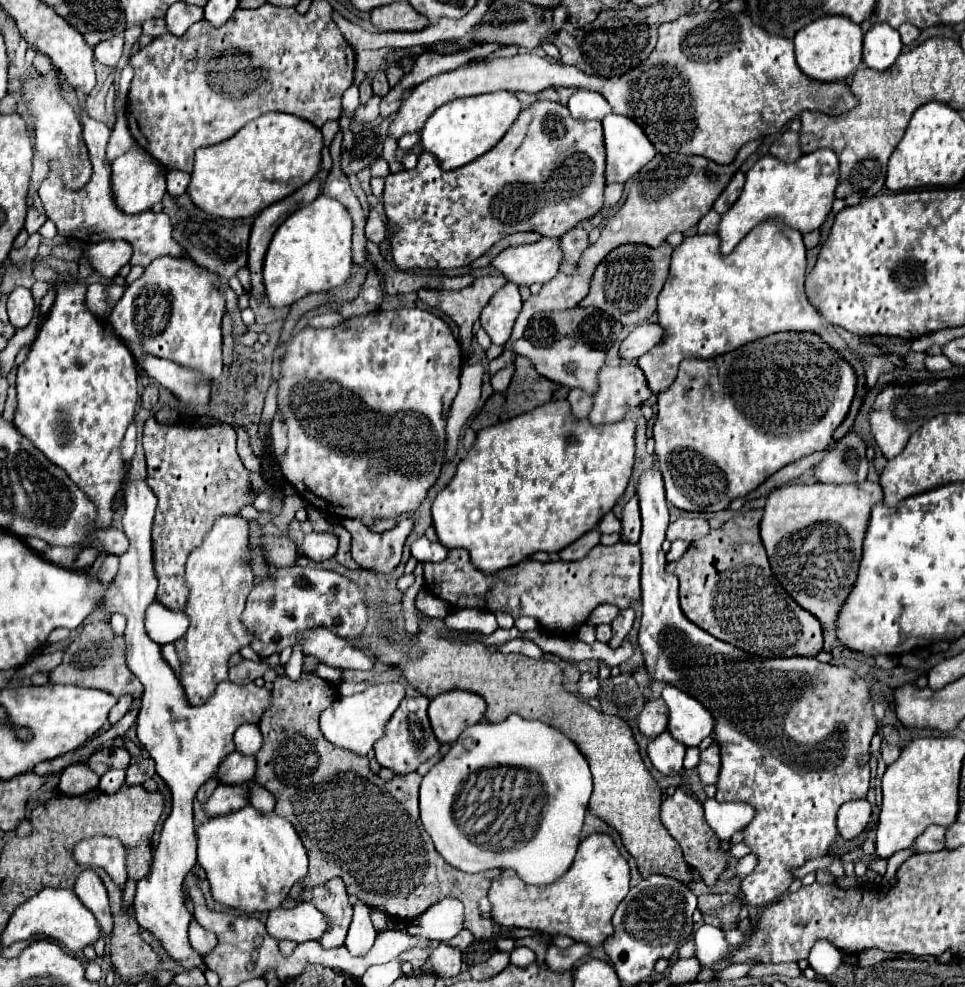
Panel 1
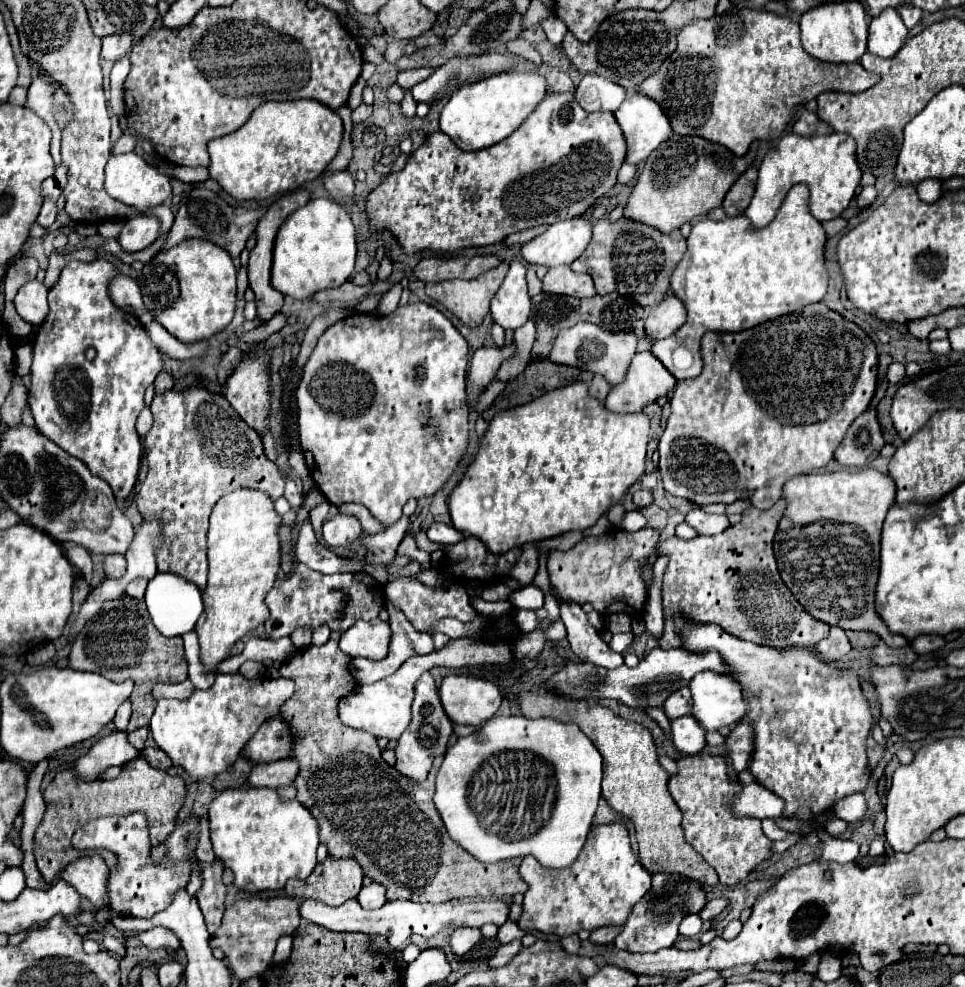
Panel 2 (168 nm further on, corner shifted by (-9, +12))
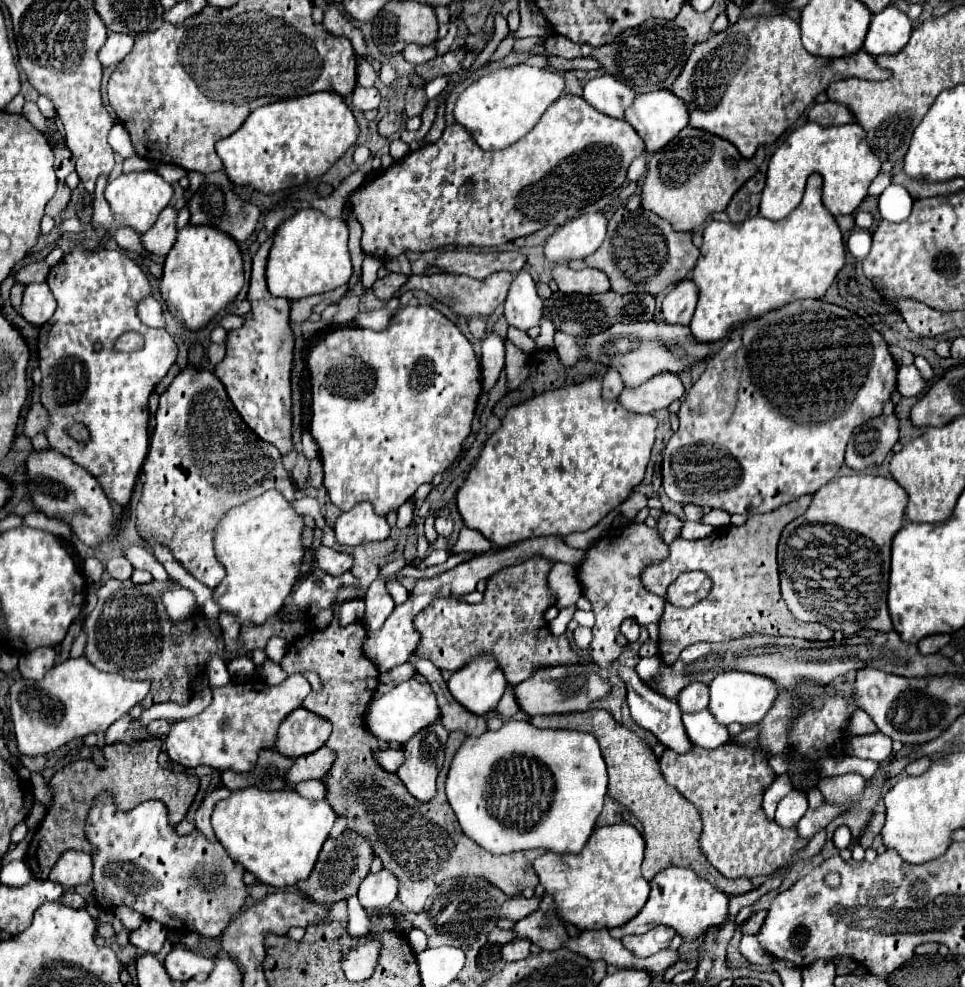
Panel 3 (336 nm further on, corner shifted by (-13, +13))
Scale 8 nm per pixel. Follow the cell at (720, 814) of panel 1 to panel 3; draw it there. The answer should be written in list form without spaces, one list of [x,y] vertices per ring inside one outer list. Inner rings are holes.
[[[791,791],[789,795],[785,795],[779,801],[775,821],[781,827],[791,827],[791,825],[799,823],[799,819],[805,815],[805,811],[807,811],[807,795],[803,791]]]

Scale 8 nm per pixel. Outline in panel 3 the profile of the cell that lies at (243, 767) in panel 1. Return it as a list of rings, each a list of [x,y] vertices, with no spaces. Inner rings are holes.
[[[303,707],[295,709],[279,727],[275,749],[287,757],[309,755],[327,743],[331,723]]]

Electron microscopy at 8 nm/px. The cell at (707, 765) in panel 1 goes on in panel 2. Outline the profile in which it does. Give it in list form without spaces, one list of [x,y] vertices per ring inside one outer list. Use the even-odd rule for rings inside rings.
[[[739,722],[731,734],[725,738],[725,748],[727,748],[727,758],[729,764],[735,772],[745,770],[749,764],[751,752],[753,752],[753,736],[751,736],[751,726],[749,722]]]

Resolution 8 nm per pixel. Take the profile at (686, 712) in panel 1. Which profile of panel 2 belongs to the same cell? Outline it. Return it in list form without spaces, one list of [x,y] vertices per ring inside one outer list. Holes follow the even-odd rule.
[[[695,674],[689,682],[689,690],[693,696],[691,714],[707,732],[737,724],[747,712],[739,684],[727,674]]]

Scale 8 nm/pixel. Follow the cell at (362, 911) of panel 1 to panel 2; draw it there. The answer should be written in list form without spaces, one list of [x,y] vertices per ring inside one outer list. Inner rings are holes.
[[[371,882],[369,886],[363,886],[363,888],[361,888],[357,900],[359,900],[359,904],[361,904],[363,908],[381,908],[381,906],[387,902],[387,898],[385,898],[385,888],[383,888],[381,884]]]

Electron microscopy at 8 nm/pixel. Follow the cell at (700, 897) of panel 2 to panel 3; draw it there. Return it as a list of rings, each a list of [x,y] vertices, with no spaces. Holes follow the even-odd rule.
[[[667,867],[659,871],[651,881],[651,893],[645,903],[645,907],[639,911],[637,917],[633,917],[629,923],[609,929],[611,937],[625,937],[625,935],[639,935],[647,933],[647,929],[653,929],[655,925],[667,925],[675,929],[677,935],[683,937],[683,941],[695,941],[703,937],[709,929],[717,929],[727,923],[729,917],[729,895],[715,889],[711,883],[695,875],[695,871],[685,867]]]

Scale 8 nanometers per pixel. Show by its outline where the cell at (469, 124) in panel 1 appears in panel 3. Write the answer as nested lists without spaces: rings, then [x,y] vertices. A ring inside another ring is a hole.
[[[525,63],[501,67],[489,75],[483,75],[459,95],[455,119],[473,135],[481,149],[503,149],[525,137],[543,117],[547,107],[561,97],[563,89],[565,81],[559,71],[539,69]]]

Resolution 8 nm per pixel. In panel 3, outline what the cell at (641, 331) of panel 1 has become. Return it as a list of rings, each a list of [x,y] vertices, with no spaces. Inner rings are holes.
[[[691,279],[679,281],[663,299],[661,313],[667,323],[679,323],[689,325],[695,305],[699,299],[699,289],[695,289],[695,283]]]

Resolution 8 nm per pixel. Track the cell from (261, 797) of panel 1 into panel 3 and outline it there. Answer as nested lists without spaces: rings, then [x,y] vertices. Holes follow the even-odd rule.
[[[303,781],[295,785],[295,791],[305,799],[325,799],[325,789],[327,787],[323,785],[323,781]]]

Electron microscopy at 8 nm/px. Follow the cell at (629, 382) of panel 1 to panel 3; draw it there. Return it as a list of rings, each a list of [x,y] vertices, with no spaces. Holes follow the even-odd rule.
[[[659,373],[635,389],[623,389],[619,403],[633,413],[653,413],[669,407],[673,401],[681,399],[683,393],[685,387],[677,375]]]

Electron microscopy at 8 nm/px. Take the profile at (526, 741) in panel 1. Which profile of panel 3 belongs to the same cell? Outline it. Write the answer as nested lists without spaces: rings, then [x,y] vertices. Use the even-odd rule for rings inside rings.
[[[511,719],[507,721],[499,731],[485,731],[479,737],[469,737],[461,749],[457,751],[457,755],[453,757],[451,769],[449,769],[449,777],[447,777],[447,799],[459,819],[459,825],[463,829],[463,833],[467,833],[467,837],[471,837],[473,841],[477,841],[483,849],[487,849],[493,855],[505,855],[505,853],[513,853],[513,851],[525,851],[525,849],[547,849],[553,853],[579,853],[583,849],[583,845],[587,843],[595,821],[601,813],[603,807],[603,799],[607,793],[607,769],[605,769],[605,761],[603,755],[599,751],[599,743],[591,733],[581,733],[581,731],[569,731],[569,729],[535,729],[529,721],[517,721]],[[491,779],[495,779],[495,783],[511,783],[511,819],[505,823],[499,817],[491,817],[489,811],[489,797],[491,797]]]

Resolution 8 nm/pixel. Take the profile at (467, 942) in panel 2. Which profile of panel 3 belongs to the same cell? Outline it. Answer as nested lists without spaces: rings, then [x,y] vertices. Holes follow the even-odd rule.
[[[495,927],[493,933],[489,933],[487,939],[489,939],[491,943],[501,943],[501,945],[505,945],[505,943],[509,943],[509,941],[515,939],[515,931],[505,931],[505,929]]]

